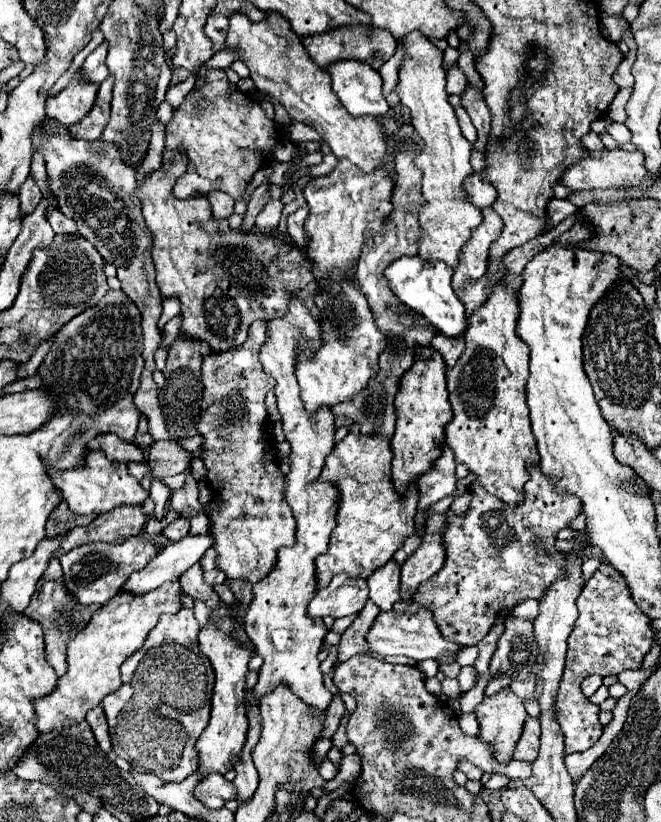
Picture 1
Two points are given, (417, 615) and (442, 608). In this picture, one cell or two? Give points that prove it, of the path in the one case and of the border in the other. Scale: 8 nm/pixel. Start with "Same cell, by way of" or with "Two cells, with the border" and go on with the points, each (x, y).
Two cells, with the border (412, 599), (414, 603), (423, 604), (425, 608), (428, 608), (433, 613), (435, 622), (439, 625), (443, 636), (447, 640), (462, 644), (464, 647)

